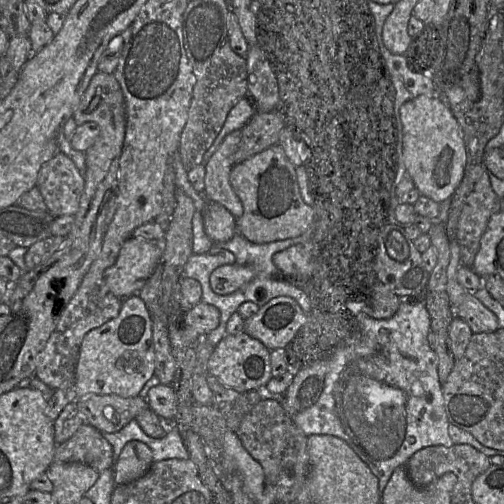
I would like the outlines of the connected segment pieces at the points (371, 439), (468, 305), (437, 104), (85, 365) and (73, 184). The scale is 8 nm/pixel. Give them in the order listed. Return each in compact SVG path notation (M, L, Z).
M401 300L398 311L389 319L374 319L366 314L357 314L356 318L360 331L357 341L353 344L342 345L337 348L332 357L328 360L328 370L325 377L324 388L318 400L309 408L295 415L293 421L307 437L313 434L333 435L347 442L378 478L378 489L381 494L393 471L398 467L405 466L415 452L428 446L442 445L450 447L454 445L454 442L448 433L450 423L444 409L443 385L440 383L438 376L438 358L435 350L430 346L428 341L428 335L431 332L431 318L424 301L411 302Z
M472 293L466 296L456 316L464 319L474 334L493 332L500 327L497 316Z
M420 95L400 107L403 127L402 157L407 176L410 177L422 196L437 203L449 200L461 183L465 166L466 150L461 128L448 105L438 95Z
M133 295L122 301L117 317L84 336L75 371L77 398L87 394L136 397L154 373L151 315L144 301L138 295Z
M62 152L45 162L37 178L48 211L54 217L75 215L85 187L85 176Z

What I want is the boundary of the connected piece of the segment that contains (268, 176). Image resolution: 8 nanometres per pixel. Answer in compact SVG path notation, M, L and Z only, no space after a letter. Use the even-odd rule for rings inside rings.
M279 144L235 164L230 173L230 183L243 205L243 214L236 219L237 231L253 243L263 244L298 237L315 220L314 207L308 205L301 196L296 166Z

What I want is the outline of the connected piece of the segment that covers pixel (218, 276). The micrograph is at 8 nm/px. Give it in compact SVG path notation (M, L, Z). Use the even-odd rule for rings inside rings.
M225 264L211 273L210 286L216 294L228 295L249 283L254 276L251 265Z

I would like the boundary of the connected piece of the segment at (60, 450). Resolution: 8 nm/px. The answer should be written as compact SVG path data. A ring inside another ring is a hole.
M83 423L65 442L58 444L53 462L79 462L101 473L113 469L115 460L111 444L95 427Z

